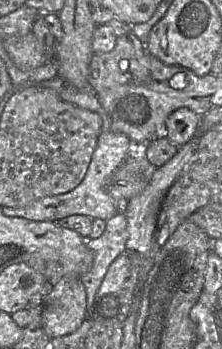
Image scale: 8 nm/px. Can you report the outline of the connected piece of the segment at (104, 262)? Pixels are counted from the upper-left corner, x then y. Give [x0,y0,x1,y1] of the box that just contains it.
[80,212,127,318]

